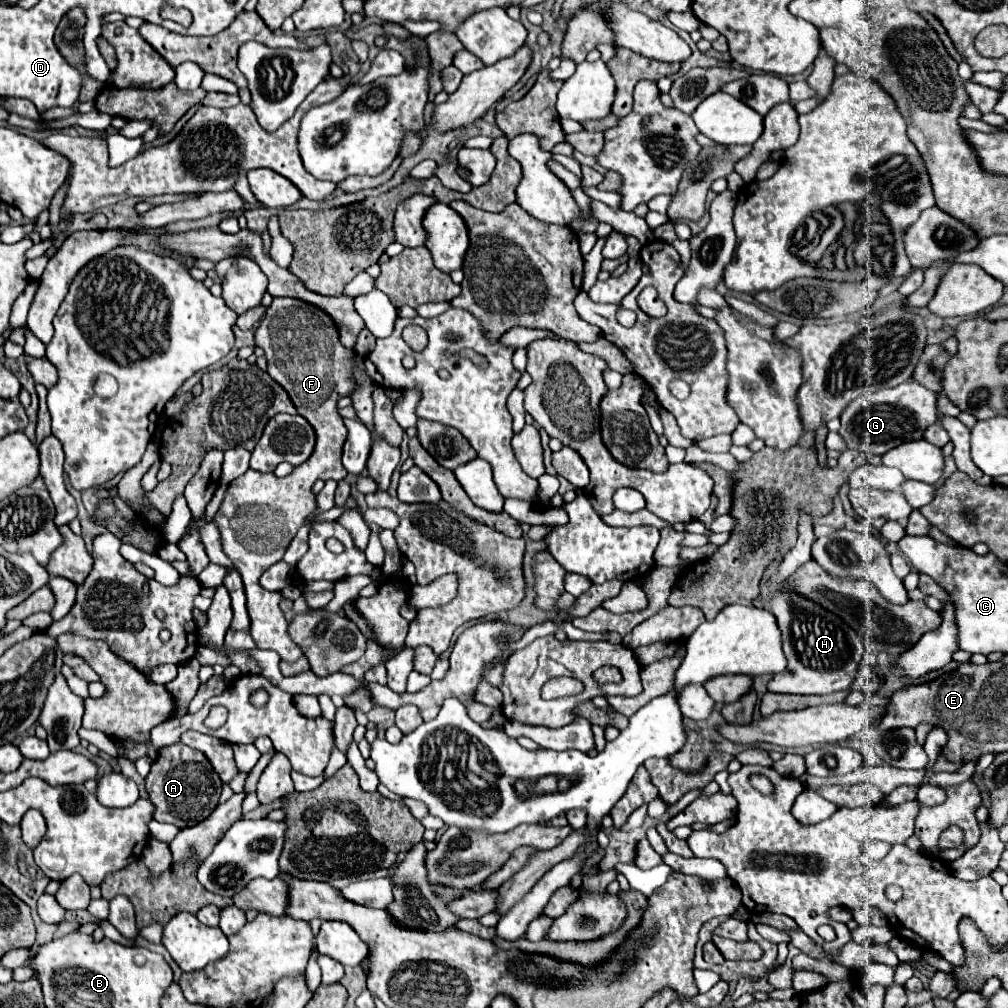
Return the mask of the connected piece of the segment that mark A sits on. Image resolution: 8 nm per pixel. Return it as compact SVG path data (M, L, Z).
M174 744L160 750L158 758L150 768L150 774L146 776L146 790L150 802L154 804L154 820L186 828L202 822L218 806L222 782L218 774L210 768L206 756L202 756L202 752L192 750L186 744Z

